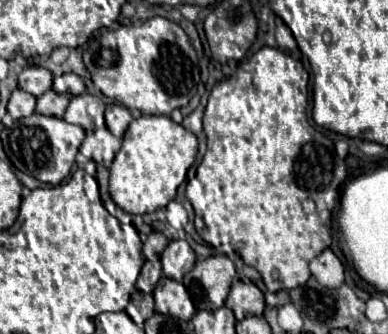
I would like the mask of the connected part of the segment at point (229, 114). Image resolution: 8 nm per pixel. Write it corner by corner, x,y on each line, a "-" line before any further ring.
262,47
256,55
252,55
246,61
246,64
242,63
236,72
242,72
242,74
234,74
230,76
230,79
220,81
212,89
212,93
208,97
208,105
206,105
206,113
204,113
204,133
206,133
207,137
207,151
204,159
198,165
195,178
187,181
185,194
191,205
194,205
194,213
196,213
194,225
196,225
196,231
204,237
204,241
210,247
213,247
217,253
228,256
236,267
238,264
237,259
242,257
242,261
246,265
258,269
258,273
262,275
262,281
268,287
268,291
272,291
272,293
284,291
284,289
290,291
290,289
306,285
306,281
310,279
308,263
314,257
318,257
324,249
328,249
330,243
332,243
330,217
332,217
337,200
339,199
340,185
347,180
347,167
343,159
334,155
334,143
308,123
306,113
308,105
308,73
302,67
300,61
296,61
290,55
284,55
284,53
280,53
280,51
272,49
272,47

